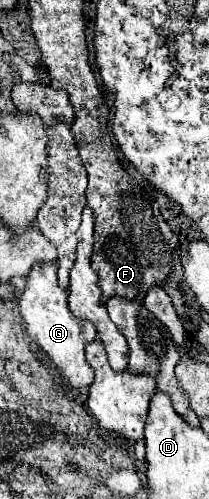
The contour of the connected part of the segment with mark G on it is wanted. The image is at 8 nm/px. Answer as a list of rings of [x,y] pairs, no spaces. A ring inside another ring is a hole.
[[[36,263],[28,275],[26,291],[20,297],[20,313],[26,321],[26,329],[30,337],[48,353],[50,361],[60,369],[62,379],[68,387],[88,387],[92,383],[94,371],[86,363],[84,345],[96,339],[96,327],[88,321],[76,319],[76,315],[68,307],[68,293],[58,285],[56,263]]]

